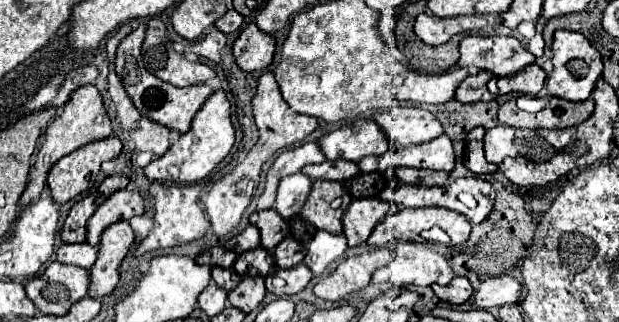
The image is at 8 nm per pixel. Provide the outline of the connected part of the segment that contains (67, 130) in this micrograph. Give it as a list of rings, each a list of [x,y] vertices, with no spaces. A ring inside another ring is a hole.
[[[82,85],[78,87],[68,103],[64,105],[62,113],[48,125],[46,129],[46,141],[42,145],[42,149],[38,151],[38,157],[36,157],[36,163],[34,163],[34,169],[30,173],[30,181],[28,181],[28,187],[26,191],[22,193],[22,205],[28,205],[32,203],[34,199],[40,197],[44,185],[46,185],[46,177],[48,177],[48,171],[50,167],[62,159],[64,155],[72,153],[74,149],[86,145],[86,143],[92,143],[92,141],[98,141],[98,139],[106,139],[112,135],[112,129],[110,129],[110,119],[104,111],[104,105],[102,105],[102,97],[98,93],[98,89],[94,85]]]

